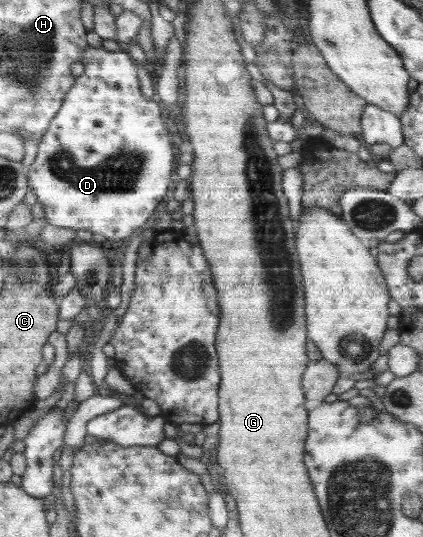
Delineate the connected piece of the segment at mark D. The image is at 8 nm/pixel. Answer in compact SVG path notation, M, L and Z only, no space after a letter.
M103 47L86 48L81 62L84 72L78 76L75 90L67 94L63 110L58 110L59 118L50 122L51 130L46 130L40 138L35 162L27 167L28 187L43 204L47 224L74 231L91 231L93 235L103 235L106 240L123 240L149 220L167 194L175 160L171 150L173 144L163 126L159 104L143 98L139 92L137 68L126 52L107 52Z

